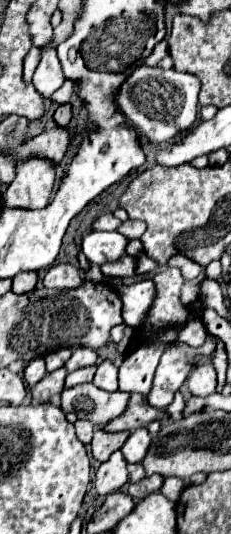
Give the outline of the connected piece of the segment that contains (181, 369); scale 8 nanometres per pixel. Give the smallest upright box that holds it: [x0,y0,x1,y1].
[148,337,214,407]

